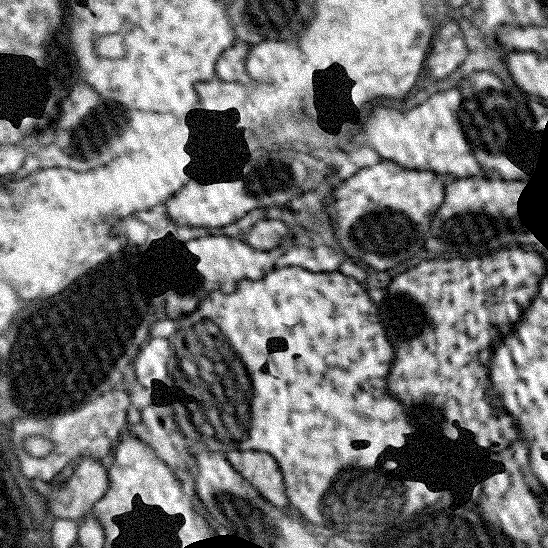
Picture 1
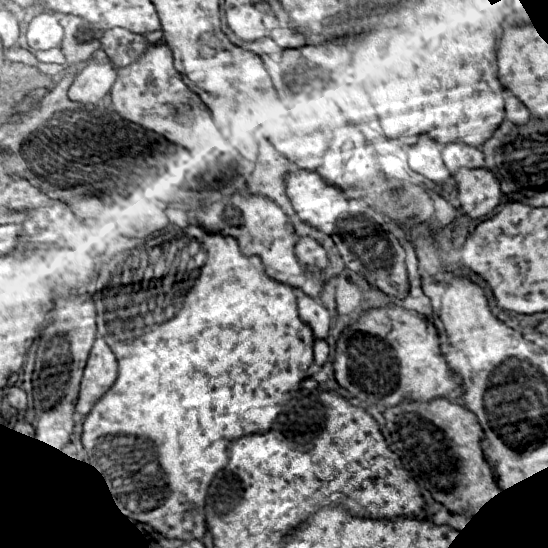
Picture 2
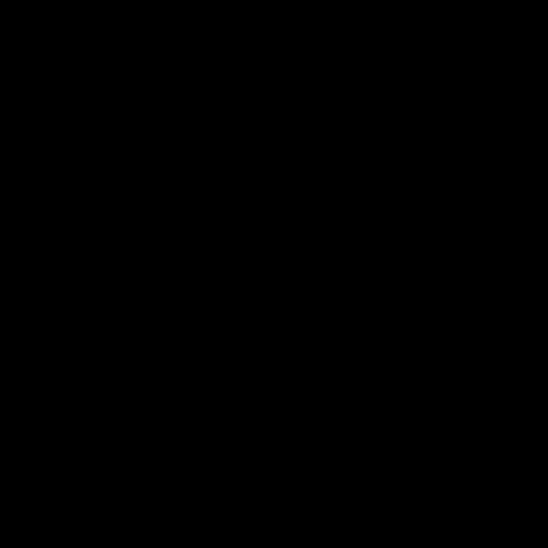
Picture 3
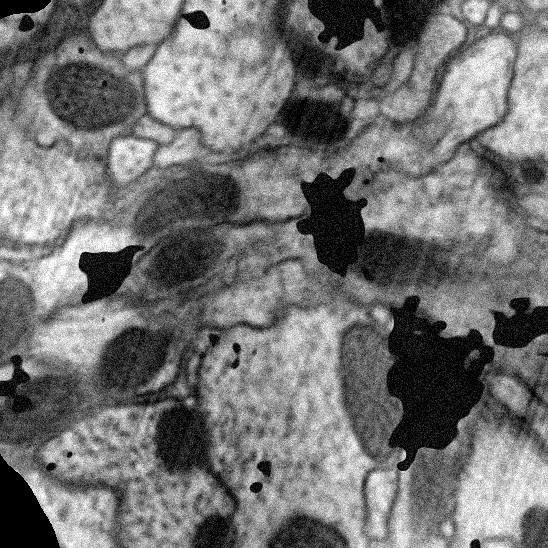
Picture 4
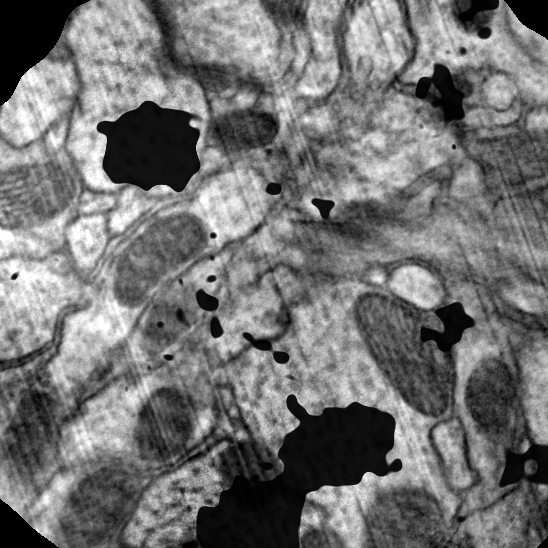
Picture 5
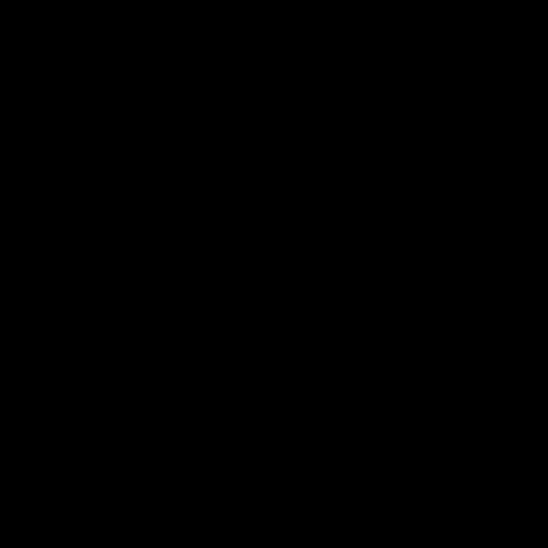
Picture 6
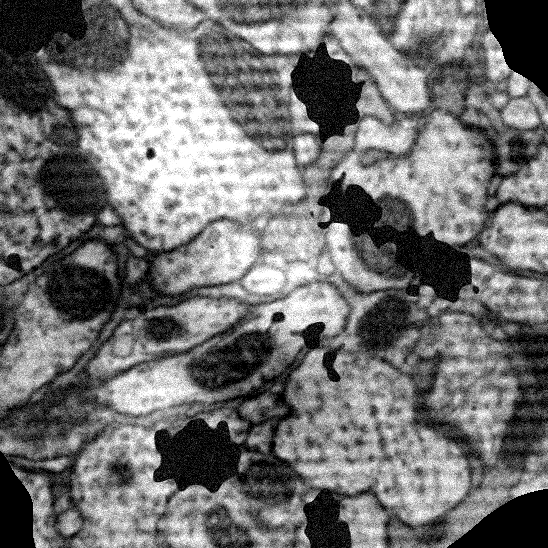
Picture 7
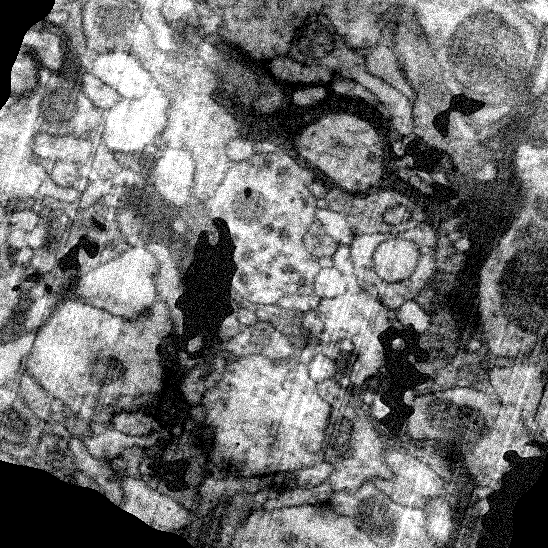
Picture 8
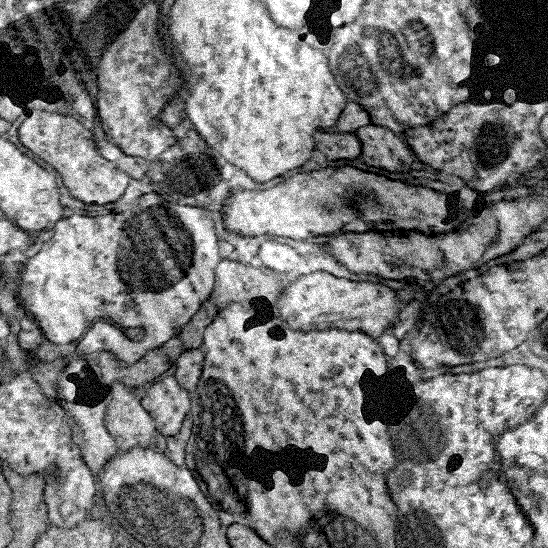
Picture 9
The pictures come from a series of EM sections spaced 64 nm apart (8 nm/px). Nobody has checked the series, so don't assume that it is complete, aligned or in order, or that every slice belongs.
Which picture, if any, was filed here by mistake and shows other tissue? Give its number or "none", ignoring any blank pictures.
8

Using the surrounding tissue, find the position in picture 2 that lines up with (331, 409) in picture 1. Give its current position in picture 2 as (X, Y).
(188, 402)

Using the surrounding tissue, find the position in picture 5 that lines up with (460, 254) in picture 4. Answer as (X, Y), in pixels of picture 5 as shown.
(429, 192)

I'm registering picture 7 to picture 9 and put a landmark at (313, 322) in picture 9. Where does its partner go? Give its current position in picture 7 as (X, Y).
(210, 239)

